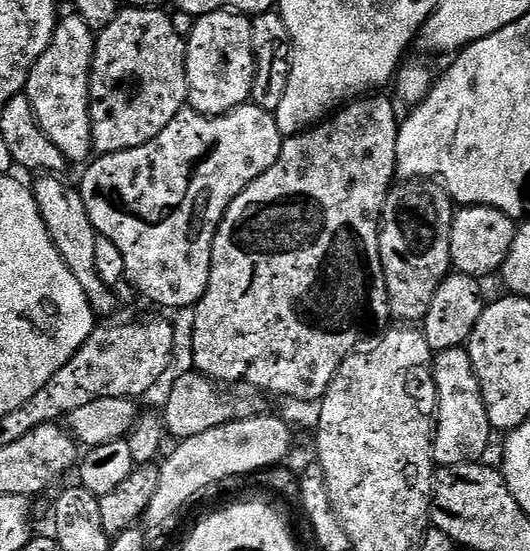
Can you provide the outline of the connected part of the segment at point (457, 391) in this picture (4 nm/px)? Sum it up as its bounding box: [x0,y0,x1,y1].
[431,347,493,468]

